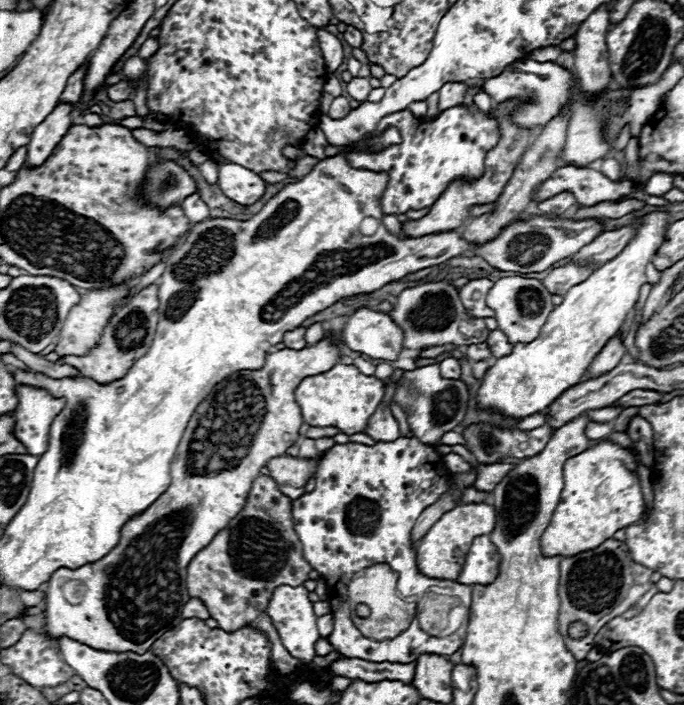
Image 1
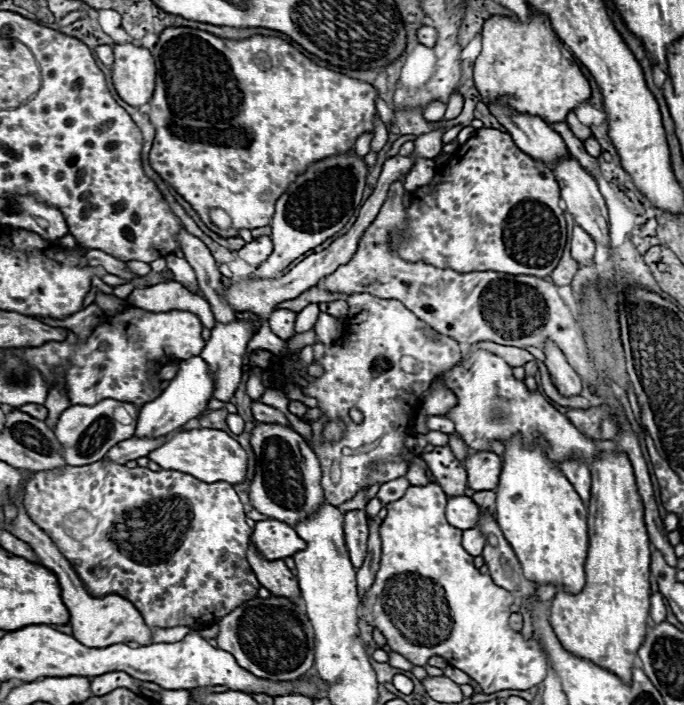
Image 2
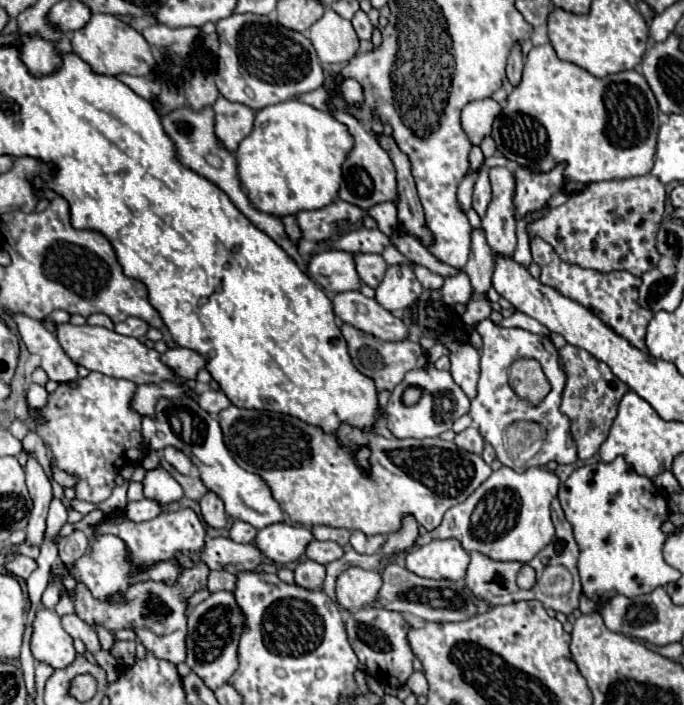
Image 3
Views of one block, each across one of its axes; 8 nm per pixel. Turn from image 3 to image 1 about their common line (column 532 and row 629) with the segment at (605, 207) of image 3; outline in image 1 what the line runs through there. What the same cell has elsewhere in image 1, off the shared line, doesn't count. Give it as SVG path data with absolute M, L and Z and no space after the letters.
M258 476L252 482L244 510L234 520L230 520L230 524L220 530L214 540L204 550L200 550L188 564L186 588L192 598L202 600L210 616L218 622L218 628L222 628L224 632L234 632L236 628L252 624L256 616L266 612L278 586L300 586L310 578L310 572L312 566L304 560L302 544L294 530L292 500L280 492L276 480L272 480L270 476Z

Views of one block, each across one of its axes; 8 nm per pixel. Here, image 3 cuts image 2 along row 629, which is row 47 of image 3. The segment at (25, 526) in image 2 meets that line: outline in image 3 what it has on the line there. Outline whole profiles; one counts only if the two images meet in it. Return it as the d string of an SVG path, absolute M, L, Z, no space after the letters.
M92 14L90 22L82 30L76 30L72 34L72 50L92 68L92 72L102 76L148 76L154 70L150 44L130 24L122 22L118 16L112 14Z

